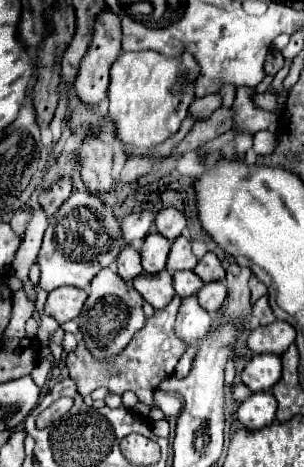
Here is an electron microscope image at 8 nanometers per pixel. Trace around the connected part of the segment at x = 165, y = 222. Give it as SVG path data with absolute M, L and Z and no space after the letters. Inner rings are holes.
M168 207L168 209L162 209L162 211L156 213L154 225L156 225L156 231L160 235L164 235L168 241L174 241L184 231L186 219L178 209Z

